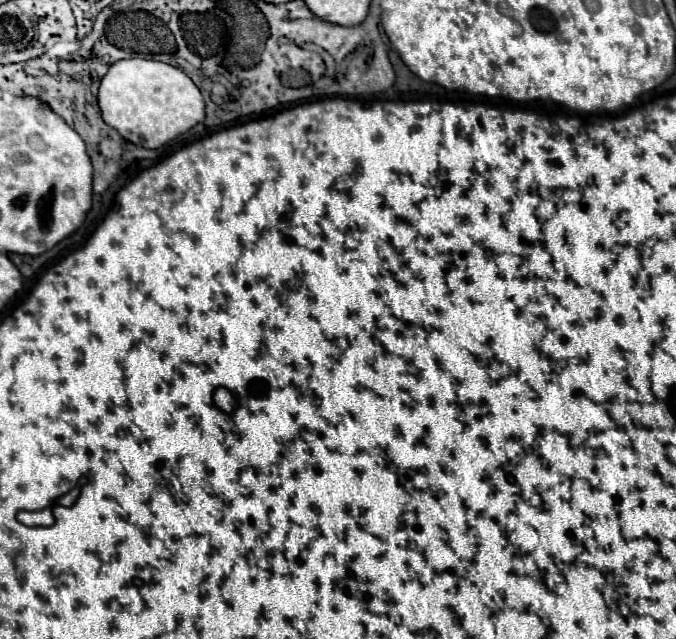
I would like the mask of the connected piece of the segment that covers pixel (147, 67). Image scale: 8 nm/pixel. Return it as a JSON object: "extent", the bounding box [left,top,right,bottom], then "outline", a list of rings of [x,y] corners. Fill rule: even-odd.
{"extent":[99,57,205,149],"outline":[[[145,57],[123,59],[109,67],[99,87],[99,107],[107,125],[145,149],[159,149],[205,119],[205,101],[197,85],[181,69]]]}

